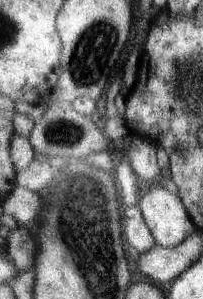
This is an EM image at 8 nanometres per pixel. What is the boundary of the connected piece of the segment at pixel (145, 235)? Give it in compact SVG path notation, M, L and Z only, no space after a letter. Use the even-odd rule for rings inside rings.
M129 206L123 210L123 216L124 233L129 238L130 245L141 255L151 252L158 241L145 219L141 206Z

